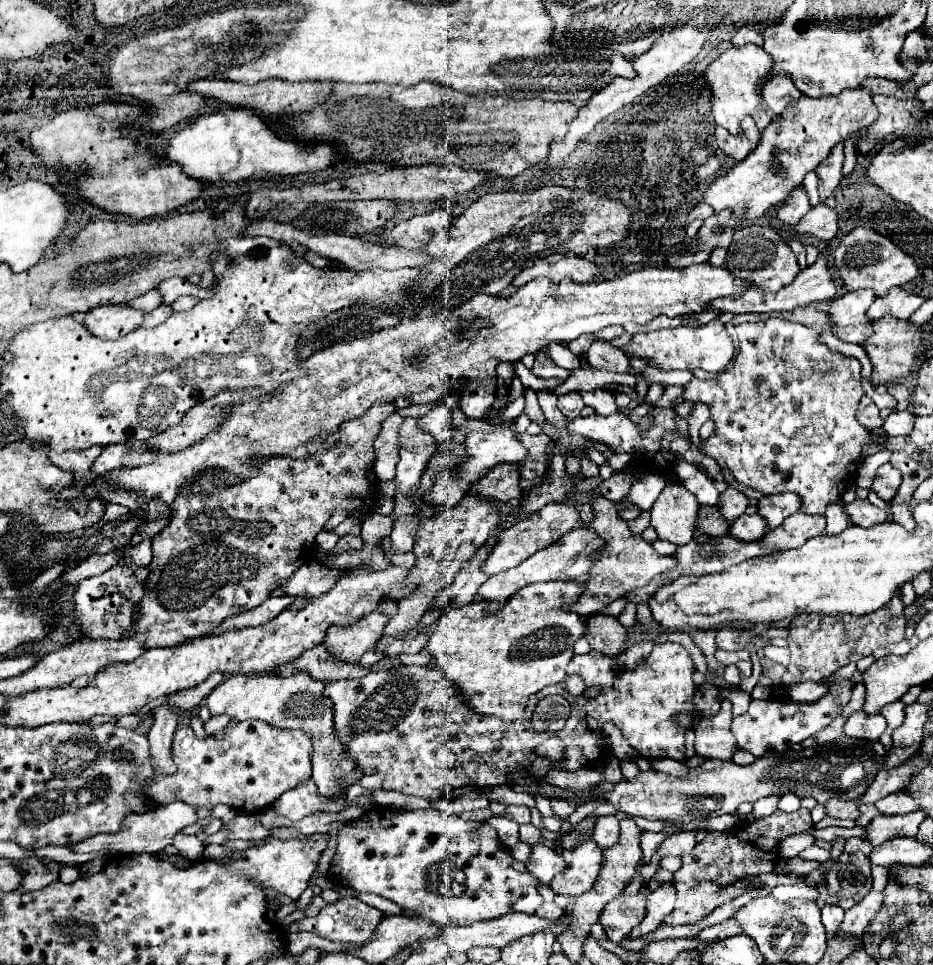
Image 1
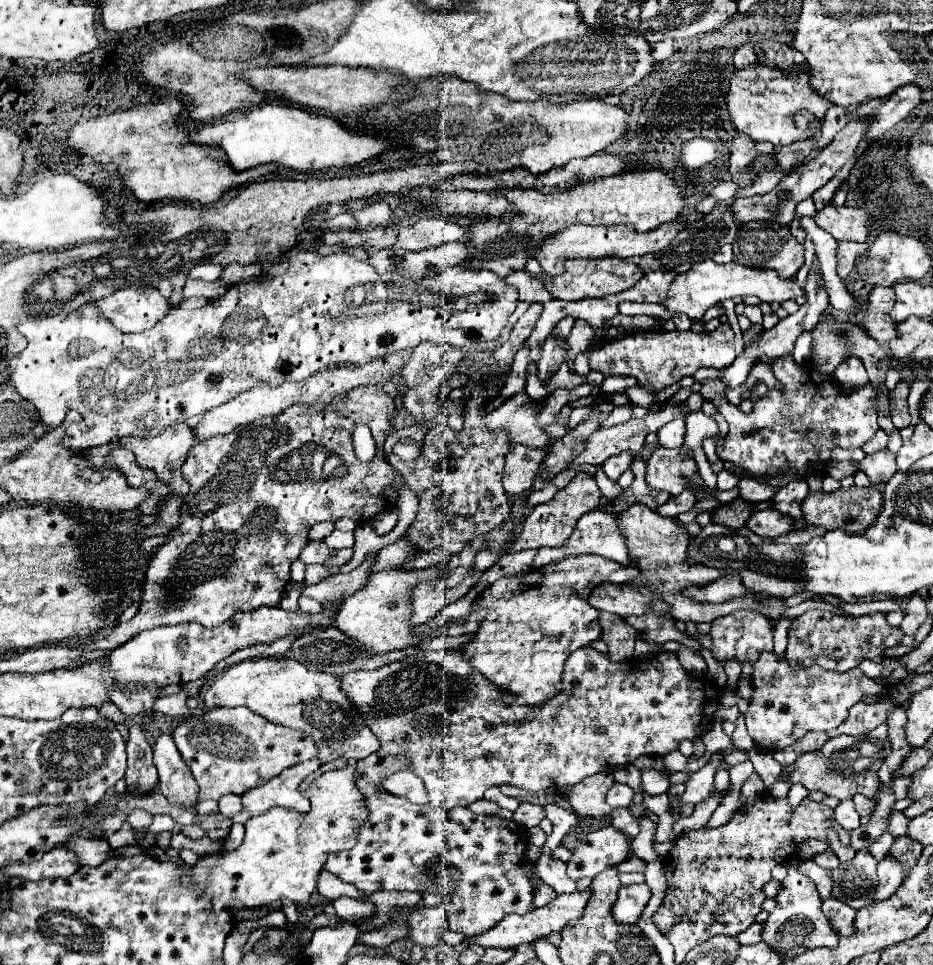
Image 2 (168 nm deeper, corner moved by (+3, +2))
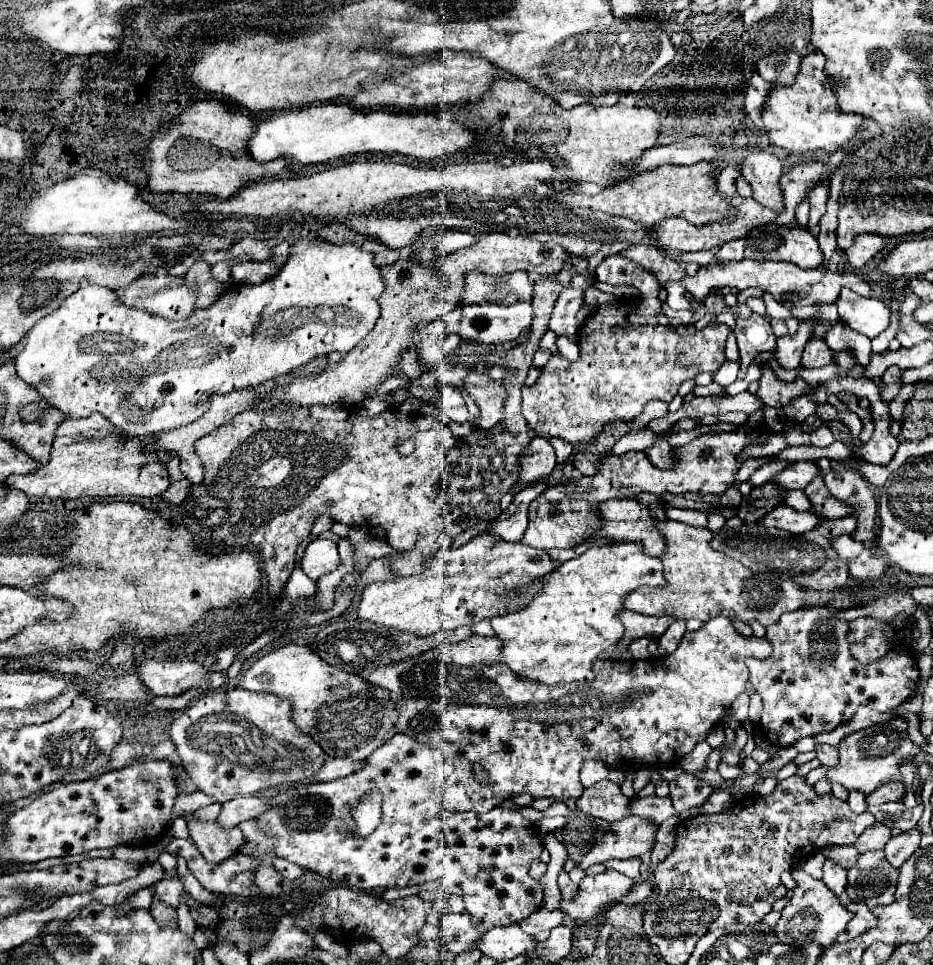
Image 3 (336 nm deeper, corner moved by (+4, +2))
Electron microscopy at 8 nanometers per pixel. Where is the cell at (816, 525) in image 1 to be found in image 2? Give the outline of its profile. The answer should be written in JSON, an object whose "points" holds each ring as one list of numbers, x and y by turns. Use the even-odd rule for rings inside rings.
{"points":[[855,484,851,488,839,488,833,492,825,492,825,490,811,492,803,502,807,526,823,526,827,530,841,528,849,534,863,534,875,522,875,518,881,514,881,508,883,508,881,490,877,490,875,486,859,488]]}

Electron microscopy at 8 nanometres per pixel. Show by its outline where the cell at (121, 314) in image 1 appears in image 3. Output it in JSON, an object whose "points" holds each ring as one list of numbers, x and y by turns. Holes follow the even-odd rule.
{"points":[[142,276,134,280,120,296,128,308,144,310,166,320,184,320,194,310,194,290,184,278]]}

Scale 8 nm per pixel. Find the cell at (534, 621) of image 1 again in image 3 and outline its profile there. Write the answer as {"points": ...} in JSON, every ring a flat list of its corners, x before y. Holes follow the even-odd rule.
{"points":[[636,544,592,546,578,558,542,578,542,592,524,610,494,616,492,628,502,642,502,662,520,678,544,686,564,686,592,676,592,662,622,636,618,612,628,592,640,586,664,586,660,558,646,556]]}

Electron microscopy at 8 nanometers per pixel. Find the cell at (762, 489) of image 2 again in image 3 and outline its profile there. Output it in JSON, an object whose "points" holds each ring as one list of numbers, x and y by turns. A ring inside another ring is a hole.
{"points":[[794,462,790,468,784,468,780,474,770,478,770,482,776,482,784,490,802,490,818,474,820,468,816,462]]}

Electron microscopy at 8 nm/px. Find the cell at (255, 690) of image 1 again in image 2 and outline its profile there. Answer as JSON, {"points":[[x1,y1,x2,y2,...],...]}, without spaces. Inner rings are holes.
{"points":[[255,658,217,674,215,682,203,692,203,704,207,708,245,706,273,724,299,728,313,738,325,764,337,758,361,760,381,748,379,738,365,726,365,718,357,714,357,708,345,696,339,678,333,674,309,670,295,658]]}

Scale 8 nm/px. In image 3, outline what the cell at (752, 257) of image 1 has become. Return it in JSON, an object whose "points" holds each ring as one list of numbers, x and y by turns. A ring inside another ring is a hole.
{"points":[[768,224,752,230,744,240,744,256,752,260,780,260,800,268,818,268,822,264,818,240,806,228]]}

